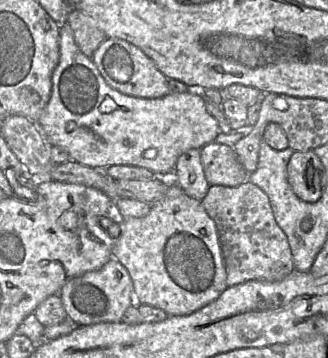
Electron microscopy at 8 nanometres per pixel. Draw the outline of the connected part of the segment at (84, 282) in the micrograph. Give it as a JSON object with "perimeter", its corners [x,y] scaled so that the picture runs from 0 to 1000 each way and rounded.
{"perimeter":[[[348,718],[317,743],[210,779],[177,816],[207,897],[262,911],[314,899],[369,899],[393,855],[405,855],[409,802],[384,749]]]}

